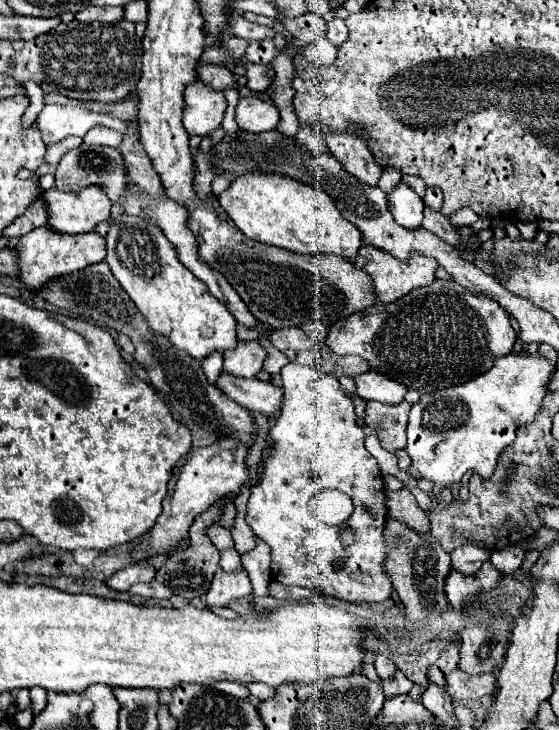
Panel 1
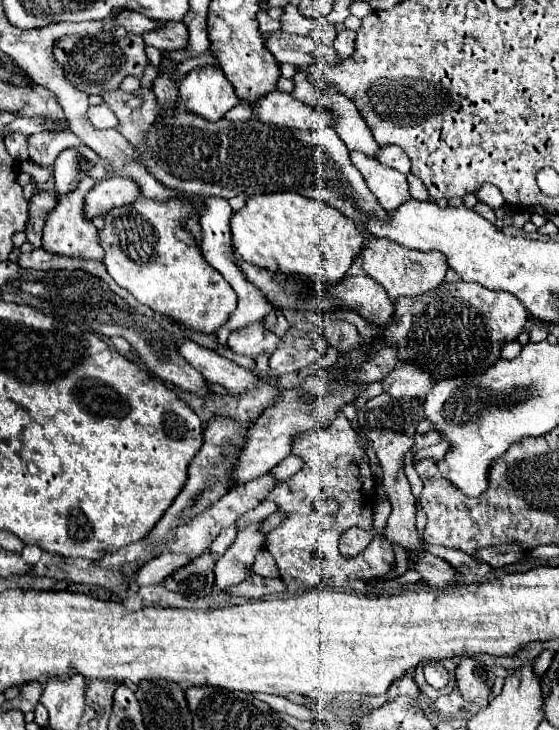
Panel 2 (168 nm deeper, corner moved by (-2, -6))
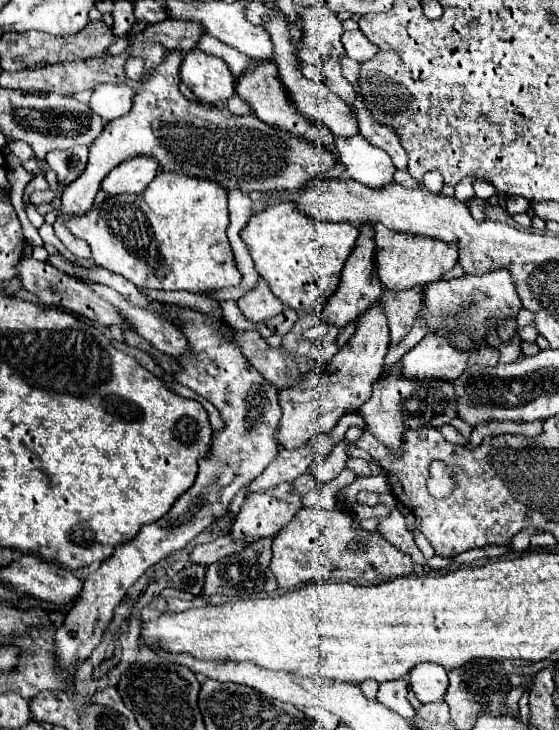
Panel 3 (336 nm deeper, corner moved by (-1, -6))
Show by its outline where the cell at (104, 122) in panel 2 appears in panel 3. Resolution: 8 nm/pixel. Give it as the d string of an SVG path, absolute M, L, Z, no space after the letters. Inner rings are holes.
M100 84L90 100L90 108L96 116L104 118L104 122L110 122L112 118L120 118L128 114L132 108L134 92L128 86L118 84Z

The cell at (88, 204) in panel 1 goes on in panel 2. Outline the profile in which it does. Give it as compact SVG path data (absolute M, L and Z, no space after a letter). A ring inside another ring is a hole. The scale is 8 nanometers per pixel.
M111 176L101 180L85 198L85 214L89 218L107 214L113 206L125 206L141 196L141 188L133 178Z

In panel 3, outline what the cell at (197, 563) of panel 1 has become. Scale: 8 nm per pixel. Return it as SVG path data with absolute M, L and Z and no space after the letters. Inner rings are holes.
M190 564L172 576L170 586L176 590L186 590L186 592L198 596L198 594L202 594L202 588L204 588L204 574L206 574L206 566Z

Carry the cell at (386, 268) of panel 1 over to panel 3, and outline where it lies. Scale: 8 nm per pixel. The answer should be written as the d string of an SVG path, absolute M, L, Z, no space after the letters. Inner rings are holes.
M374 226L374 242L376 242L378 278L384 288L394 292L436 282L458 262L456 244L446 244L432 238L416 238L410 234L398 234L388 230L386 226Z

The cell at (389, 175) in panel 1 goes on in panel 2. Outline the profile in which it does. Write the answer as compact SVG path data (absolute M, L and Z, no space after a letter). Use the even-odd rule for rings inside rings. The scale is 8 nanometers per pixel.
M379 146L379 150L377 150L377 160L381 162L381 164L385 164L385 166L393 166L395 170L399 170L399 172L403 172L403 174L409 174L409 166L411 166L411 162L409 162L409 156L405 154L405 150L401 150L399 146Z

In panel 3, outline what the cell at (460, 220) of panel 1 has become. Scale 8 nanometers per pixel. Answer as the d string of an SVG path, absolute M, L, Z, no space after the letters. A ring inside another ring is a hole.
M466 177L455 186L454 195L462 202L466 202L475 196L473 189L474 179Z

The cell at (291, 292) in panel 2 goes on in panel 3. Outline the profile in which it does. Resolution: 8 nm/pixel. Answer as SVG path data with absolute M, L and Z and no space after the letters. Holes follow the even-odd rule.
M380 302L372 304L364 314L360 314L354 336L340 348L340 352L326 362L326 368L310 372L300 384L280 390L278 400L284 410L278 426L280 448L294 450L304 446L320 432L330 432L336 422L350 412L356 412L370 396L372 386L382 374L384 356L390 344L390 326Z

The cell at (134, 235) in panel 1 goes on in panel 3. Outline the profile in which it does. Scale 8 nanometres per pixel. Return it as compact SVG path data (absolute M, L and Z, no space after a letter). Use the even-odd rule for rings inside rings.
M158 172L144 194L106 198L100 208L92 208L86 216L72 218L68 222L68 230L88 242L88 246L92 248L92 258L98 266L120 274L138 288L186 290L200 296L210 296L216 290L240 284L240 272L230 252L226 228L226 190L216 182L186 178L172 172Z

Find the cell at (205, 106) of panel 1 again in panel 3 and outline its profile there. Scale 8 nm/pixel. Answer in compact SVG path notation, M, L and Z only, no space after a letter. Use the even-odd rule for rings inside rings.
M190 50L180 66L180 80L192 90L198 102L220 106L234 96L234 76L226 62L200 50Z

